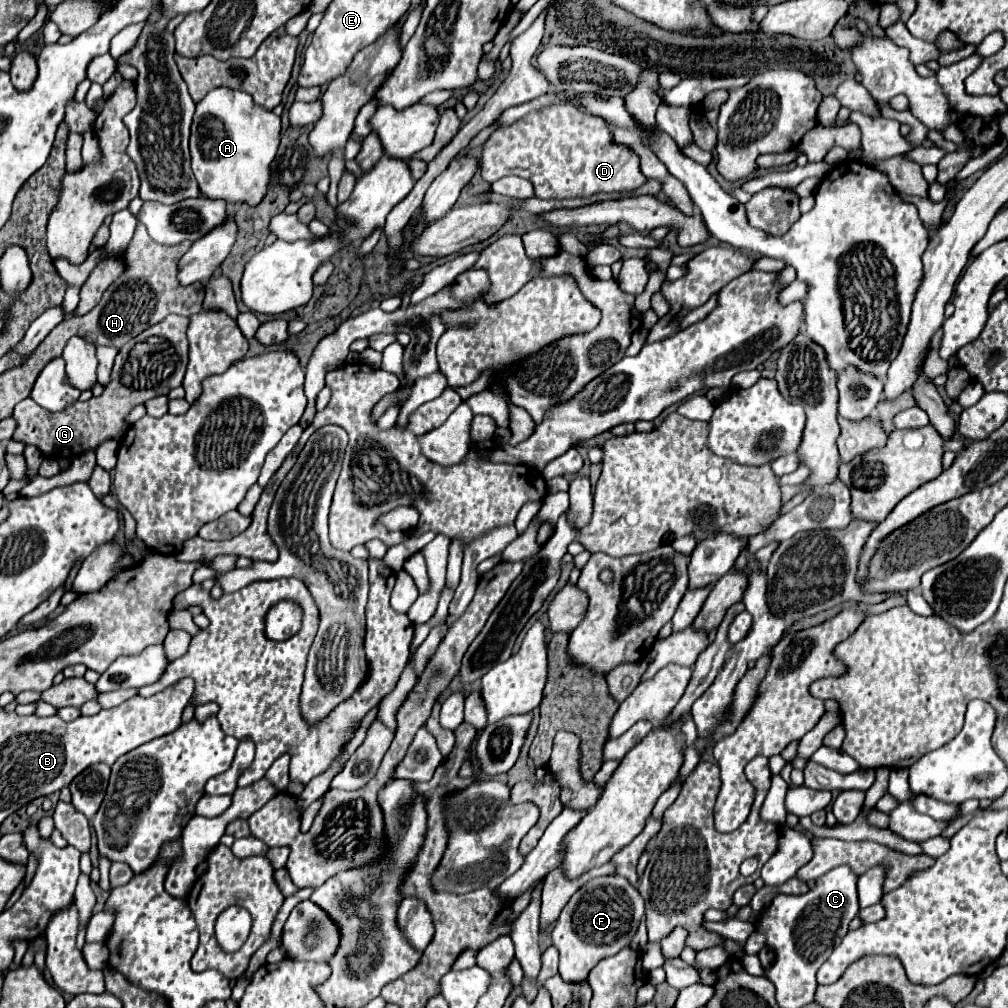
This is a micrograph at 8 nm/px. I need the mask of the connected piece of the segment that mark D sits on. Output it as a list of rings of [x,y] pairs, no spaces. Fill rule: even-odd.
[[[552,104],[552,108],[544,108],[544,112],[532,112],[532,116],[524,116],[524,120],[518,120],[508,128],[498,128],[484,144],[480,172],[490,184],[510,174],[526,178],[534,184],[536,198],[544,200],[592,196],[598,192],[624,192],[646,182],[644,174],[640,172],[640,160],[626,146],[614,144],[606,122],[596,116],[584,116],[570,104]]]

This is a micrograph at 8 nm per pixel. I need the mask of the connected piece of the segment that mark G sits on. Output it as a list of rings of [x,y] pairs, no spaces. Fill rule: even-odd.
[[[170,314],[164,322],[144,330],[128,344],[124,344],[112,368],[112,382],[104,388],[104,394],[100,398],[74,402],[62,412],[48,412],[40,408],[32,398],[18,402],[14,408],[14,418],[18,420],[14,438],[36,446],[40,452],[44,452],[44,456],[56,460],[74,458],[82,452],[96,450],[104,440],[116,438],[126,428],[126,416],[134,406],[144,404],[154,396],[168,394],[172,388],[178,388],[182,384],[188,366],[186,330],[188,318]]]

